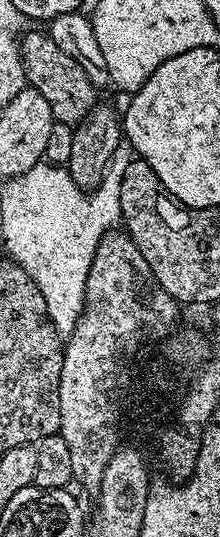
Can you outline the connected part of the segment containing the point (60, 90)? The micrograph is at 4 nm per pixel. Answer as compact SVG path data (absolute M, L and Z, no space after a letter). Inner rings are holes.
M26 31L21 39L21 61L25 63L25 79L28 87L38 88L51 106L54 121L80 122L89 117L89 112L99 102L99 89L87 78L87 70L63 54L59 46L44 31Z

